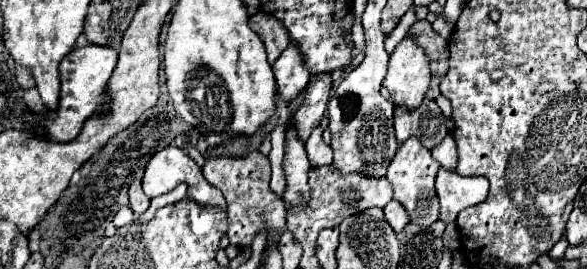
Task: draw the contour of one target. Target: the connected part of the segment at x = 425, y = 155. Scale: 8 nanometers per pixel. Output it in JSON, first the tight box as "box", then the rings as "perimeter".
{"box":[387,138,439,228],"perimeter":[[[409,138],[407,142],[399,146],[387,170],[387,180],[393,184],[395,200],[403,202],[405,210],[411,216],[411,222],[423,228],[429,228],[435,220],[439,220],[439,200],[433,186],[437,170],[439,170],[439,162],[431,156],[431,152],[417,138]]]}

